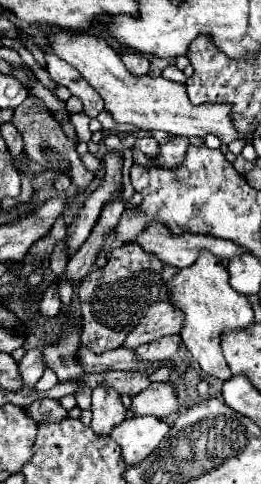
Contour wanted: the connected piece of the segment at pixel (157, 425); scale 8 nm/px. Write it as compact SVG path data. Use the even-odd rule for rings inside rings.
M145 415L145 417L127 417L119 427L111 429L111 439L119 443L123 451L123 459L127 465L141 463L159 447L163 437L167 435L169 425L163 419Z

